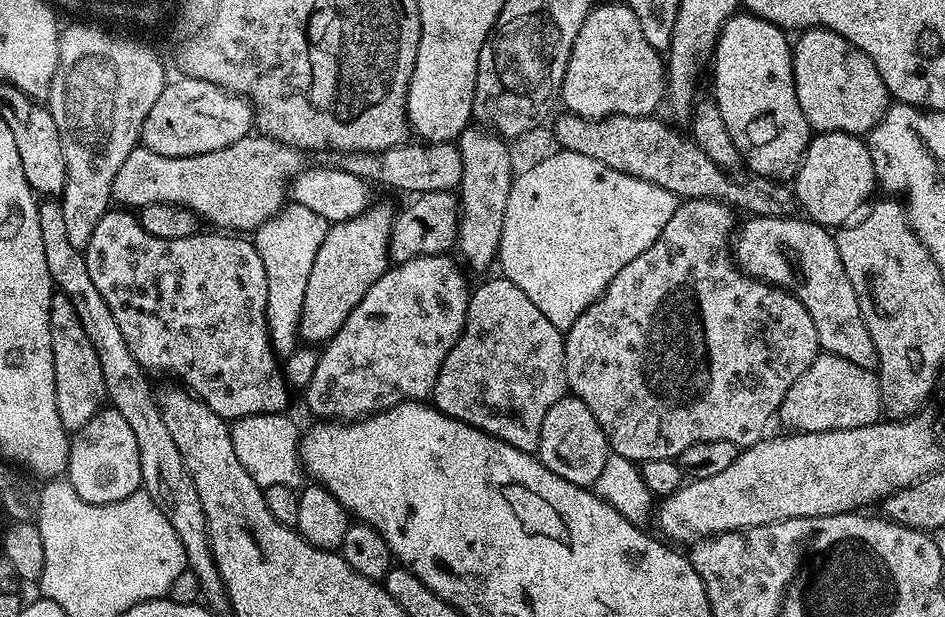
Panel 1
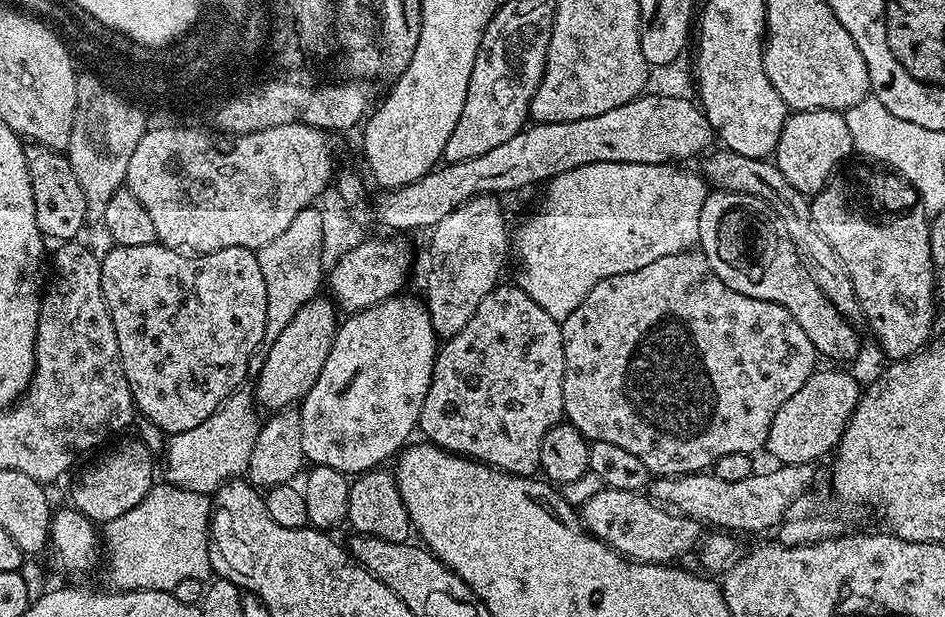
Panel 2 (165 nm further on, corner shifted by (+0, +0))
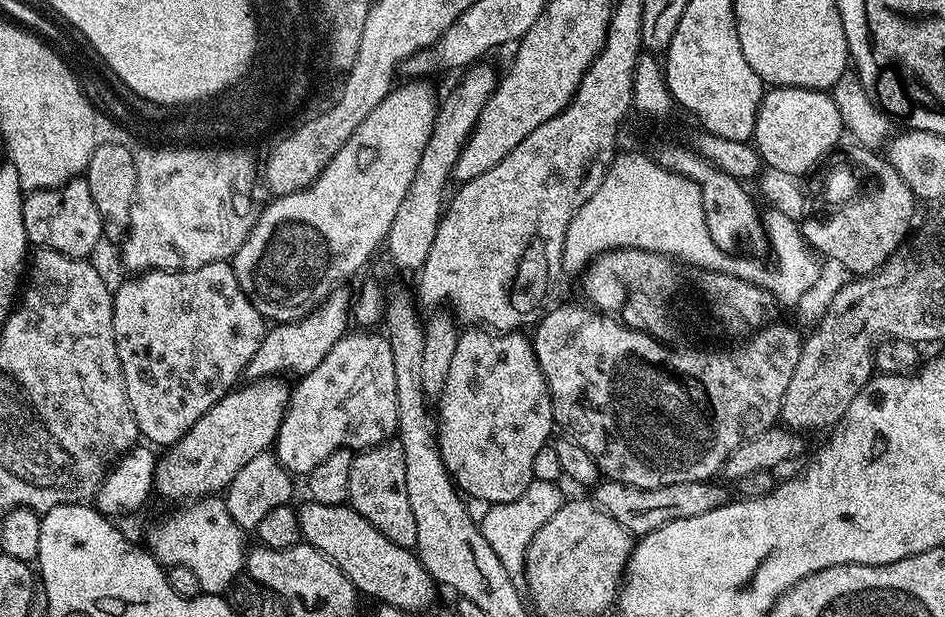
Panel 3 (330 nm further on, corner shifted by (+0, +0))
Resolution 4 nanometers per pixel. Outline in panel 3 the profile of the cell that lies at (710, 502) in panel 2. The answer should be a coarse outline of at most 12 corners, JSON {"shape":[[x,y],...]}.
{"shape":[[605,479],[594,503],[633,537],[725,503],[699,480],[635,488]]}

